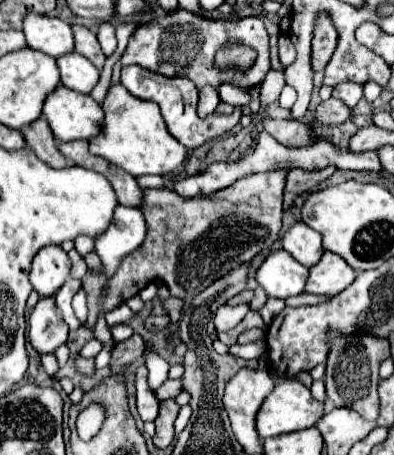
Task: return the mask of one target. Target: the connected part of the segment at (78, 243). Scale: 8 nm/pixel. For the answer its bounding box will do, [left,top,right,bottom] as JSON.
[75,235,95,257]

